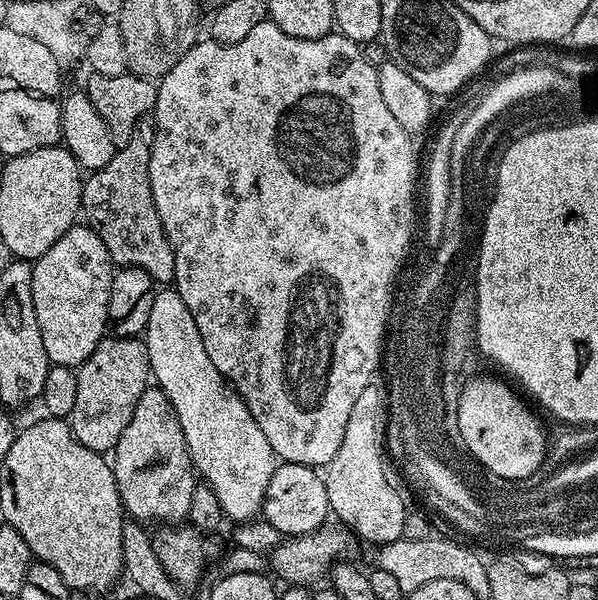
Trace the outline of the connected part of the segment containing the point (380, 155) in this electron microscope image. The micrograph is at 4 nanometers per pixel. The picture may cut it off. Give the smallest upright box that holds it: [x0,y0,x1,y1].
[150,20,413,468]

